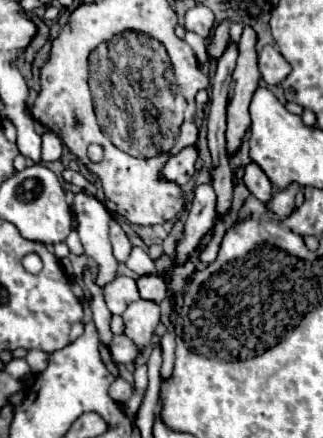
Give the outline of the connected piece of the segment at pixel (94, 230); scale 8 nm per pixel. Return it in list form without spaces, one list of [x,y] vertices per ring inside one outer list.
[[[85,192],[75,194],[75,212],[83,250],[99,264],[95,284],[103,290],[103,286],[115,278],[117,270],[117,260],[109,244],[109,212],[103,202],[99,202],[95,196],[87,196]]]

